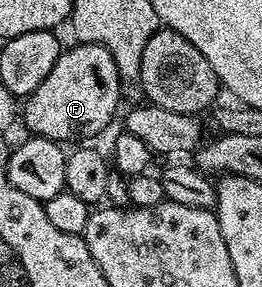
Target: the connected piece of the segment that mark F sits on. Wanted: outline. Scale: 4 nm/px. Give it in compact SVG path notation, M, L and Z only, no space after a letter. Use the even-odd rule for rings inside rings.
M98 43L73 45L69 50L68 47L61 49L54 68L50 68L50 76L23 99L22 122L24 118L29 135L61 144L76 144L102 133L116 114L122 79L114 56Z

